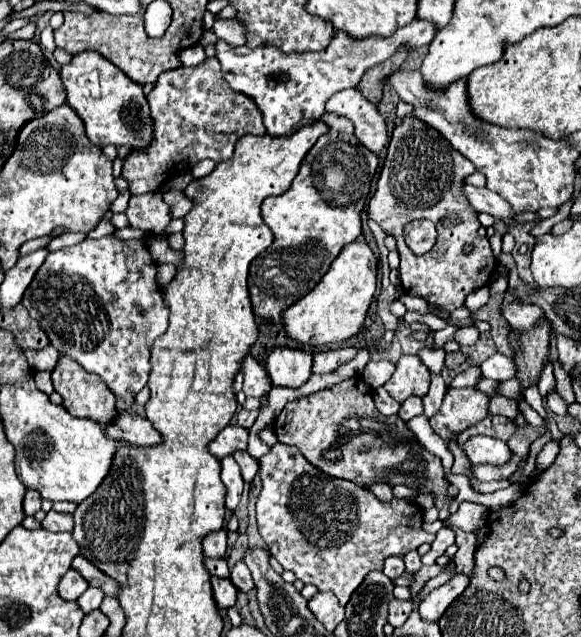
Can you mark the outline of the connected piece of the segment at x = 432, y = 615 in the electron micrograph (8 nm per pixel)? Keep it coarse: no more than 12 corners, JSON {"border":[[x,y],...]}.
{"border":[[454,575],[432,589],[418,611],[424,621],[438,621],[466,589],[468,577]]}

